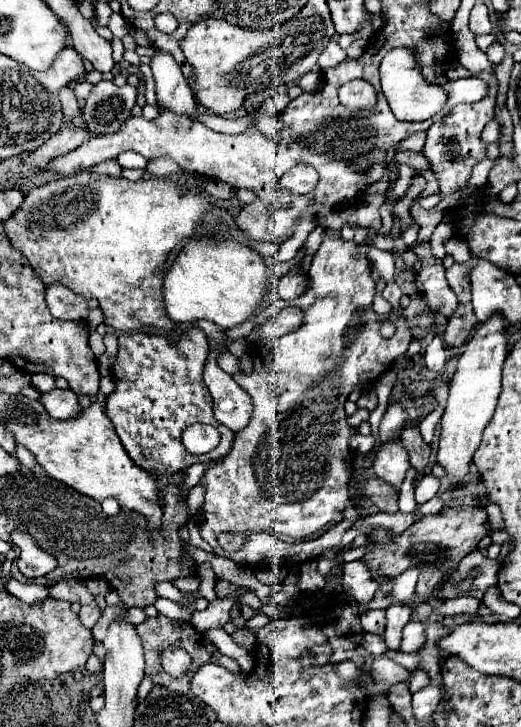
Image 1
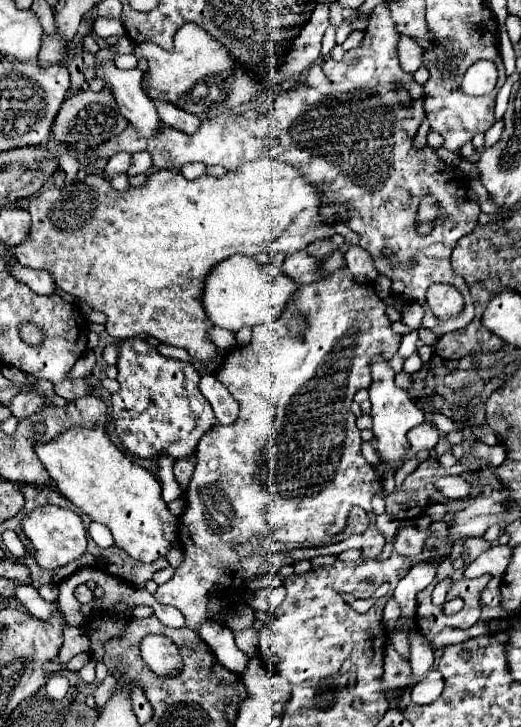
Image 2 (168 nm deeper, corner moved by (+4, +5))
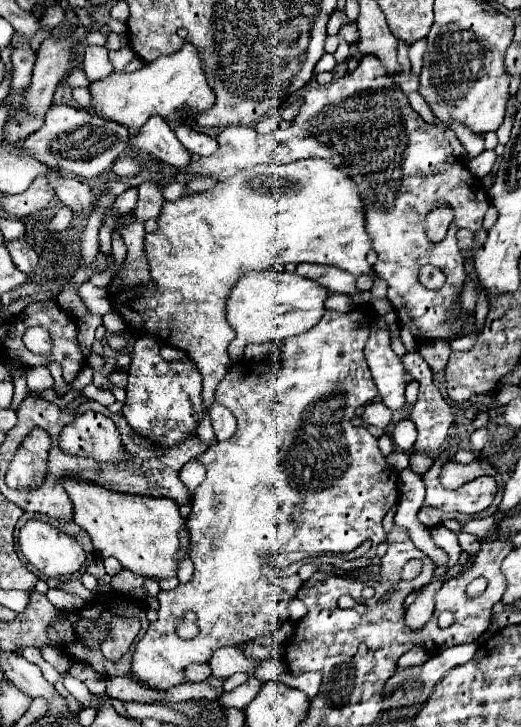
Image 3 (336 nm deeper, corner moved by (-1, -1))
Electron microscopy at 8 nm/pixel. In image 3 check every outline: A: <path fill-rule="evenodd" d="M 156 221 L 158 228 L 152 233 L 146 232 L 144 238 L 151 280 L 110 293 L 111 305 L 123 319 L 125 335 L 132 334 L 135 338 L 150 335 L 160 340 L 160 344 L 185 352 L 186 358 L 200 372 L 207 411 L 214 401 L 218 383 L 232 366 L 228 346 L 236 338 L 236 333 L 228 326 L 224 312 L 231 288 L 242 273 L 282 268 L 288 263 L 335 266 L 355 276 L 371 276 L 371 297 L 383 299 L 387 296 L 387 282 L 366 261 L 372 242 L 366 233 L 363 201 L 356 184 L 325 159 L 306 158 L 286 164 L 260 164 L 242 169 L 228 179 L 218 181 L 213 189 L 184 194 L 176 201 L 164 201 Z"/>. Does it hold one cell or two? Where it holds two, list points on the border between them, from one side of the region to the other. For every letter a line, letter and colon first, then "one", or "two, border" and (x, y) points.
A: one

